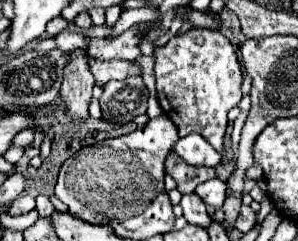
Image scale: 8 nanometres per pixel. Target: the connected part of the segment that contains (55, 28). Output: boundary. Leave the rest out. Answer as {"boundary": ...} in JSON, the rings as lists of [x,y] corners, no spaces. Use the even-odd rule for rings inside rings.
{"boundary":[[[58,16],[58,18],[54,18],[50,24],[48,24],[48,30],[46,30],[46,36],[48,38],[54,38],[56,34],[60,34],[64,28],[68,28],[68,20],[64,20],[62,16]]]}

